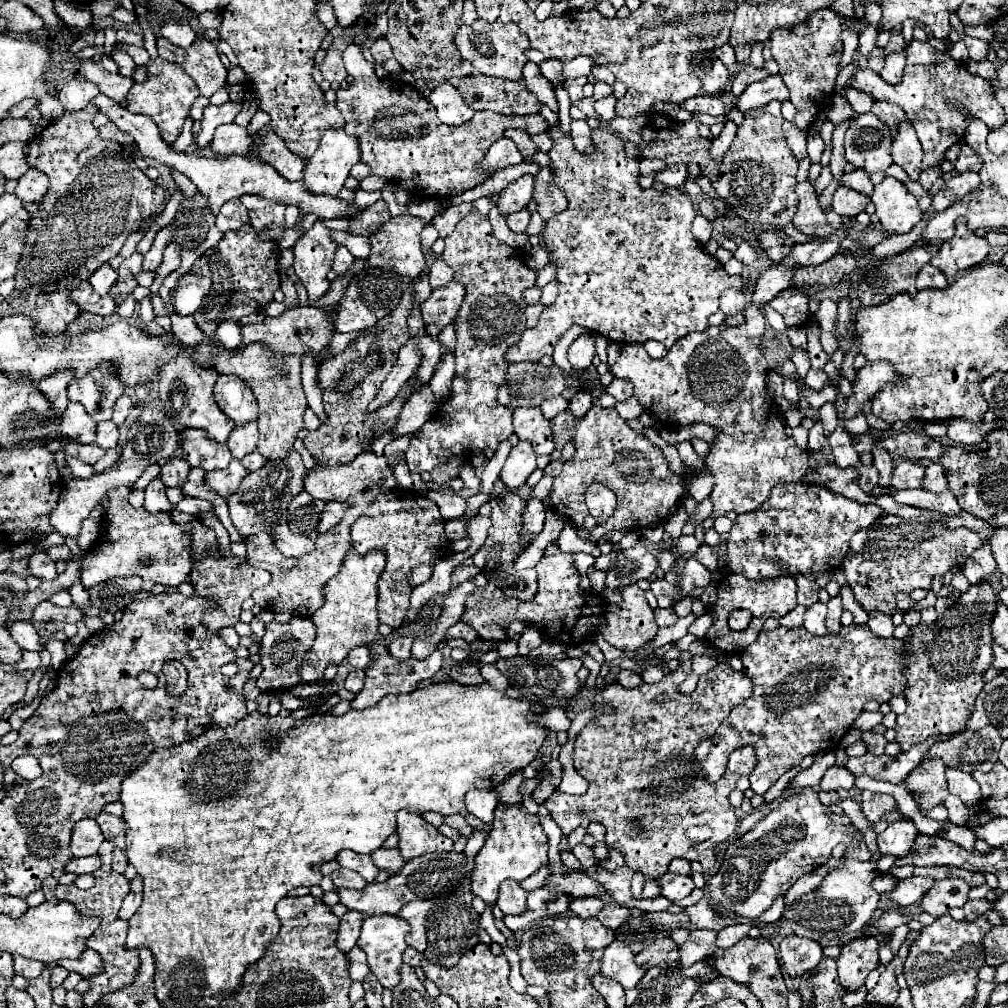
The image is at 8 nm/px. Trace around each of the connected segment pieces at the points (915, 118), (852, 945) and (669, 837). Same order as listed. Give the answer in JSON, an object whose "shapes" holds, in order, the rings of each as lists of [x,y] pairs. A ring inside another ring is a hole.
{"shapes":[[[[911,41],[905,77],[899,85],[885,83],[869,69],[859,69],[851,77],[851,85],[873,95],[877,101],[895,103],[907,113],[923,145],[923,169],[939,165],[939,161],[945,157],[945,151],[963,139],[965,125],[969,125],[967,115],[973,117],[973,113],[993,113],[997,121],[1007,121],[1005,111],[995,99],[995,91],[987,79],[969,73],[967,65],[961,65],[951,57],[941,57],[939,51],[921,41]]],[[[875,937],[869,939],[853,939],[841,947],[841,955],[837,957],[837,971],[839,983],[845,991],[857,991],[865,985],[869,971],[877,969],[879,943]]],[[[682,651],[678,658],[679,667],[655,685],[639,685],[637,689],[611,685],[599,691],[597,701],[609,703],[613,707],[613,713],[597,713],[577,735],[573,751],[575,769],[581,777],[587,779],[589,789],[585,795],[563,795],[555,791],[545,803],[553,821],[561,827],[563,835],[569,835],[577,827],[581,827],[579,813],[585,813],[593,823],[601,823],[605,827],[603,843],[609,849],[621,851],[625,857],[625,865],[629,865],[633,871],[639,871],[653,879],[663,877],[675,857],[699,861],[705,869],[713,869],[715,845],[729,839],[729,835],[733,835],[739,827],[739,819],[733,805],[729,803],[729,795],[736,788],[741,775],[751,775],[757,765],[755,751],[751,747],[741,747],[729,755],[729,773],[725,773],[717,783],[697,779],[697,737],[713,737],[713,733],[731,713],[731,709],[751,697],[753,681],[743,671],[733,671],[731,665],[719,663],[715,669],[699,677],[697,689],[693,693],[685,695],[679,687],[692,672],[691,659],[690,652]],[[633,821],[639,821],[641,829],[637,829]]]]}

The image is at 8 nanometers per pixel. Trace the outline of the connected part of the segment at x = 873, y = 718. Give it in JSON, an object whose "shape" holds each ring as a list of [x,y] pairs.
{"shape":[[[863,711],[861,717],[857,717],[857,721],[853,723],[853,727],[859,729],[859,731],[871,731],[875,725],[881,723],[881,719],[883,719],[881,713],[867,713],[867,711]]]}

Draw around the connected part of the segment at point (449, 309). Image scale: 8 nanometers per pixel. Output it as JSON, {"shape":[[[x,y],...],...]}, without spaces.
{"shape":[[[455,281],[447,283],[445,287],[437,287],[431,293],[431,297],[421,305],[425,331],[429,337],[435,339],[445,325],[455,321],[463,297],[465,297],[465,289],[461,283]]]}

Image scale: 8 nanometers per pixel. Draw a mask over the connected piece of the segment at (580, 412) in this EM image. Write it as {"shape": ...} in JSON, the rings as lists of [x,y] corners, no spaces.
{"shape":[[[585,389],[583,393],[575,395],[575,397],[569,401],[569,411],[573,413],[573,417],[583,417],[583,415],[591,409],[591,405],[593,405],[593,397],[591,397],[591,393]]]}

